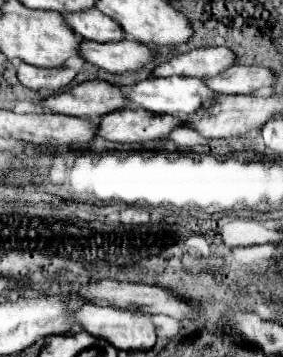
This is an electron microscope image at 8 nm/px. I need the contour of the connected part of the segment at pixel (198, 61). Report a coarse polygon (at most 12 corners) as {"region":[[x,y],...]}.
{"region":[[202,47],[154,69],[158,77],[216,77],[236,65],[226,47]]}

